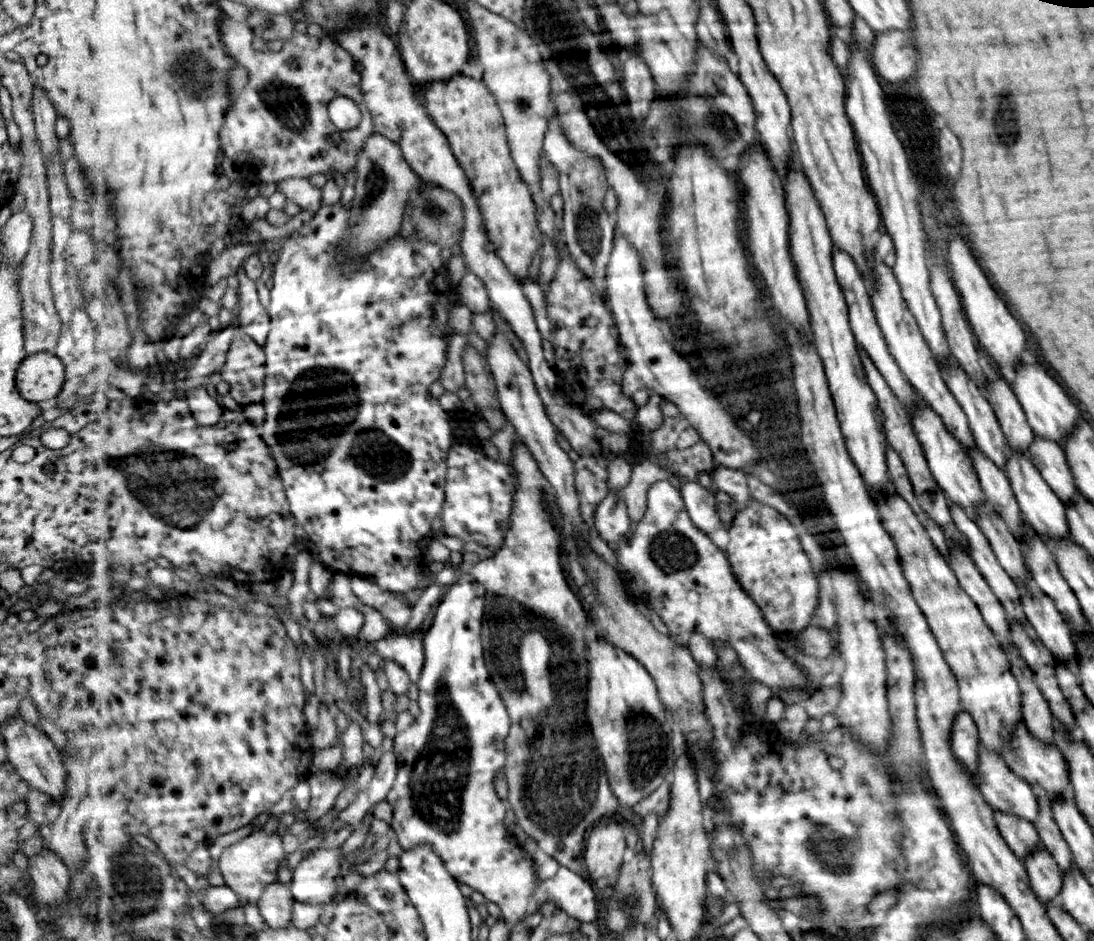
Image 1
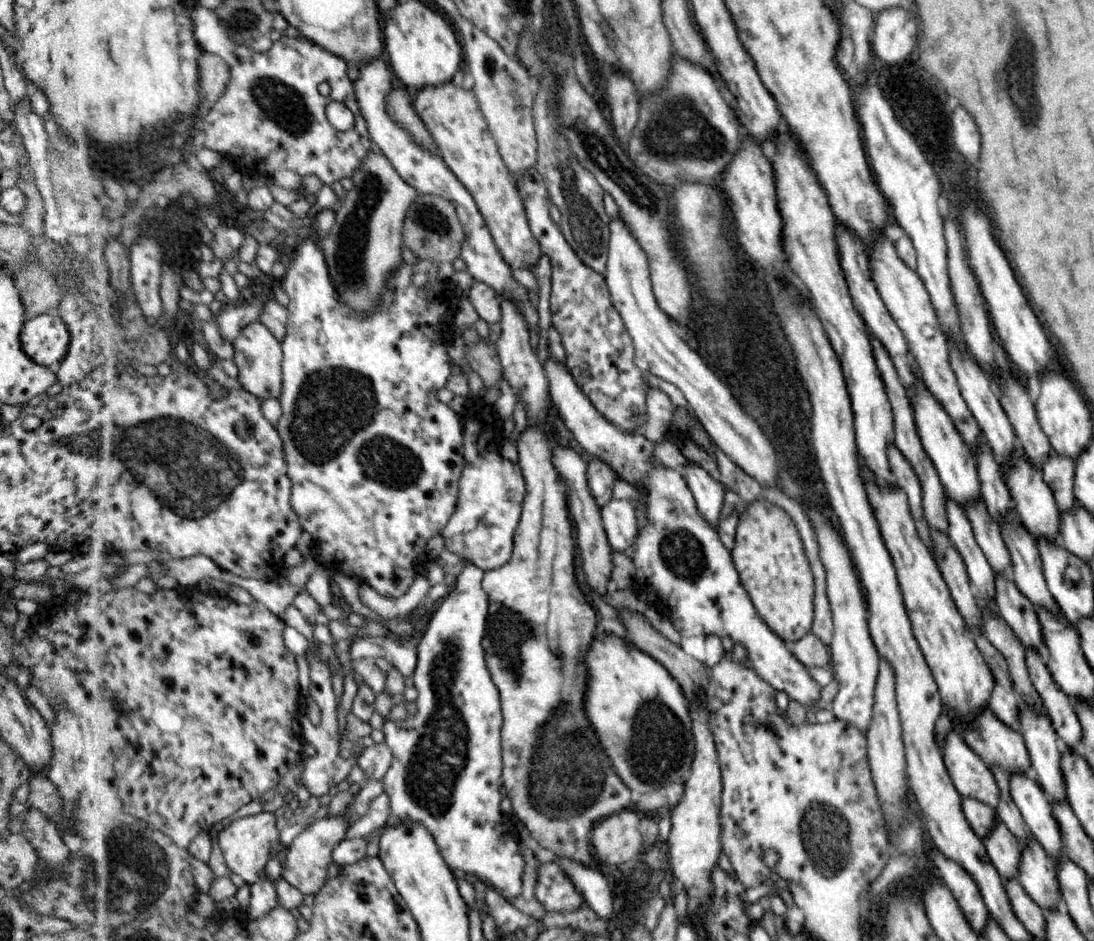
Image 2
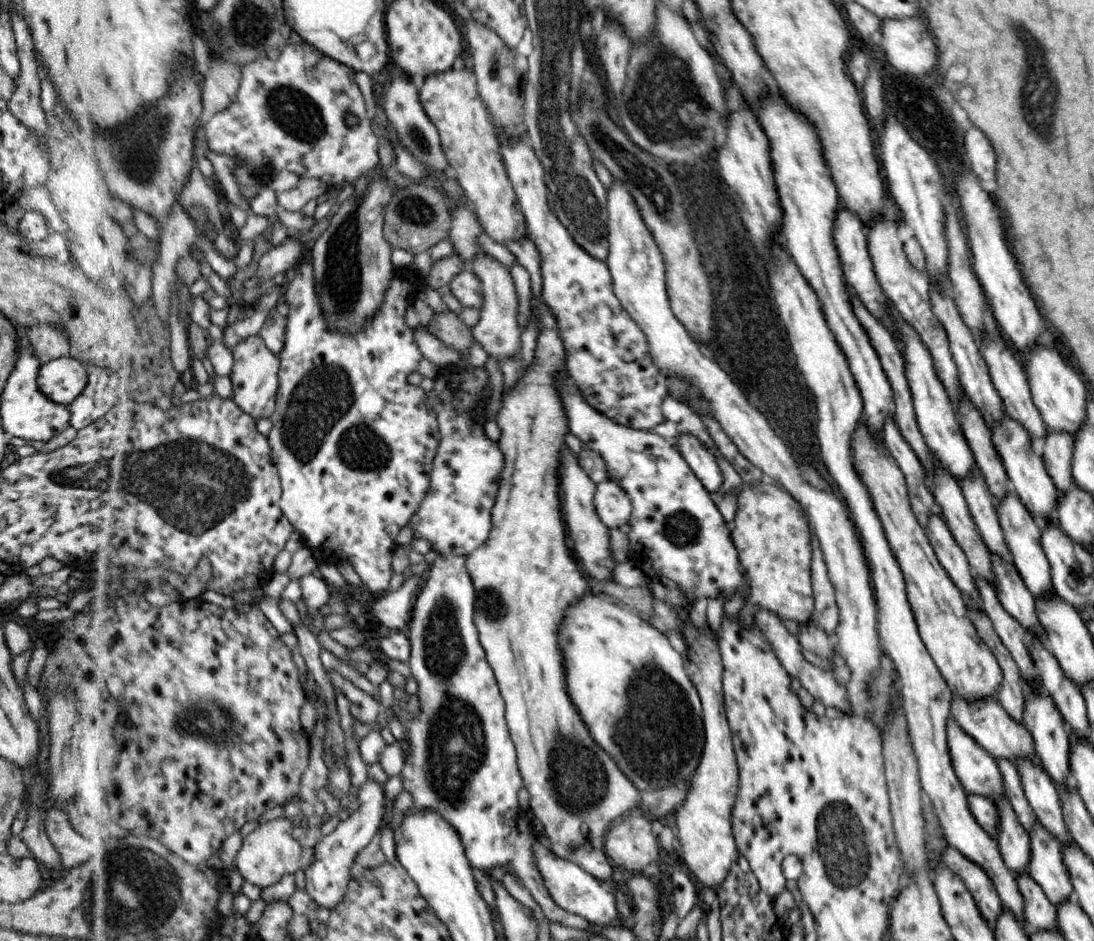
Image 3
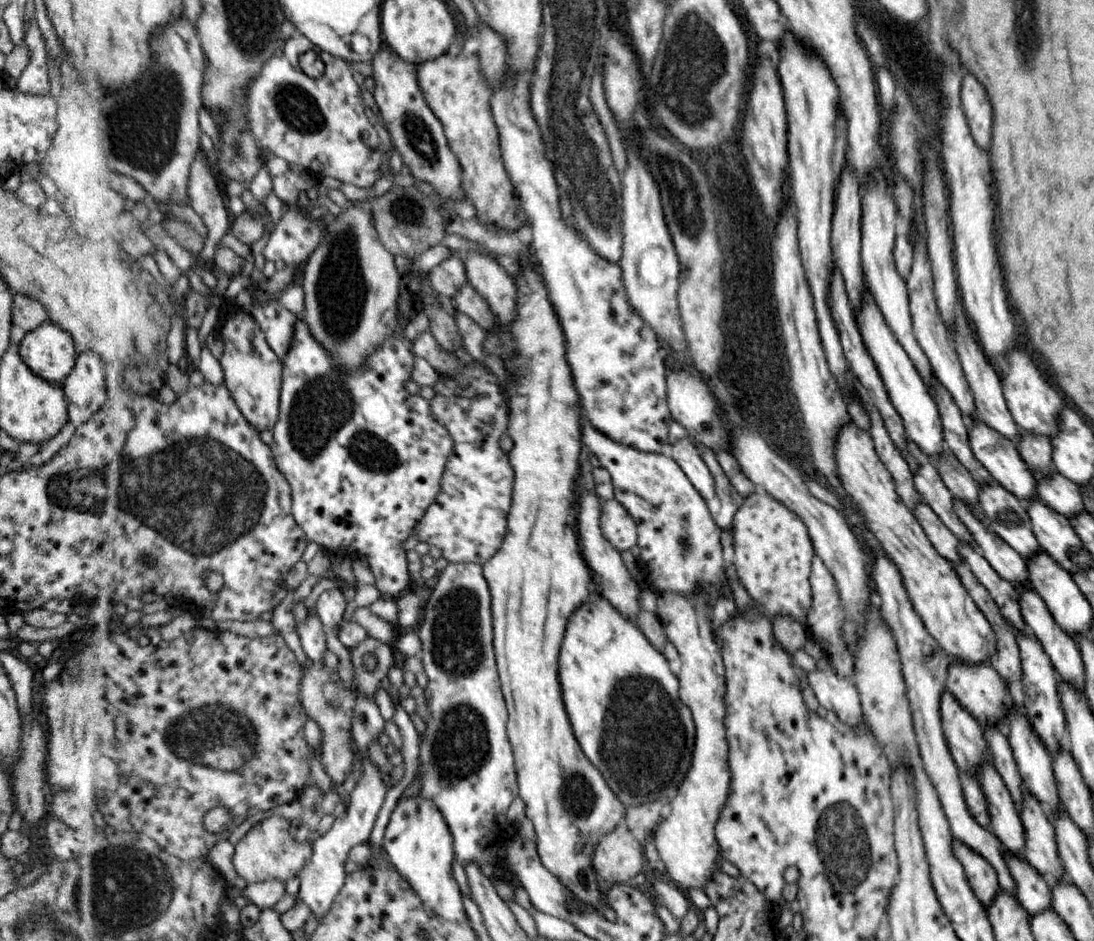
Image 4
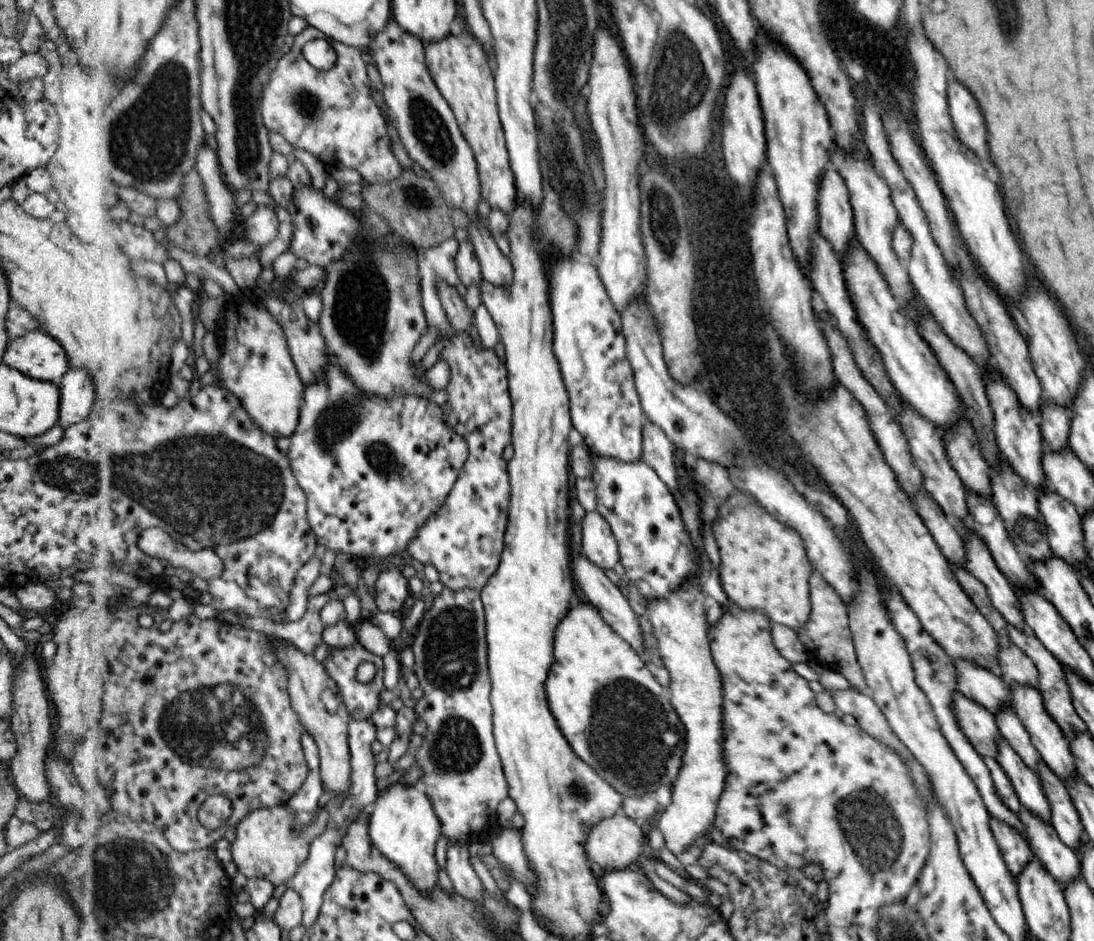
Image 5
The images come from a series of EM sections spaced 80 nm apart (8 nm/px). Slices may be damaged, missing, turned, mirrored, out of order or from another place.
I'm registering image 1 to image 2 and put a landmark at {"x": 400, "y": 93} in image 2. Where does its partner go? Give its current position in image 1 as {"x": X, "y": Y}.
{"x": 412, "y": 84}

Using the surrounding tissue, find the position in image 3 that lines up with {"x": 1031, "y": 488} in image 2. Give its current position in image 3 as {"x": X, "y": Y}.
{"x": 1032, "y": 481}

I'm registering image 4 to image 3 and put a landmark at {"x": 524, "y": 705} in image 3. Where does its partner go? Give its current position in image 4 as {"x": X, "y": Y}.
{"x": 524, "y": 713}

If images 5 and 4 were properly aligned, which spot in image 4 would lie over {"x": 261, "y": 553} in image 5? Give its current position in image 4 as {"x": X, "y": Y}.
{"x": 261, "y": 555}

